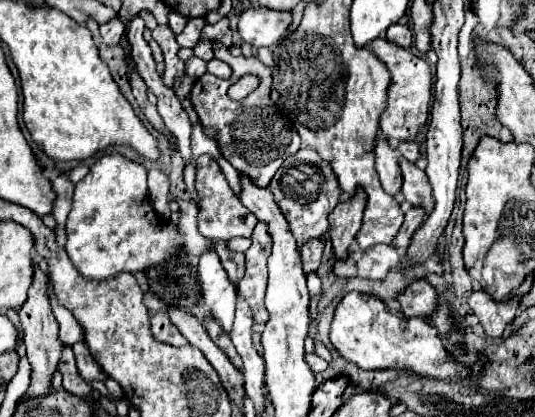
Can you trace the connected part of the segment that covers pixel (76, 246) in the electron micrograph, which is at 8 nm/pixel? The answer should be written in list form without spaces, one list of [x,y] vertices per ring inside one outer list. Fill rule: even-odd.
[[[105,154],[89,174],[75,184],[73,208],[67,216],[65,250],[75,268],[93,280],[105,280],[119,272],[137,272],[177,256],[183,236],[173,222],[163,222],[147,194],[147,170],[121,154]]]

